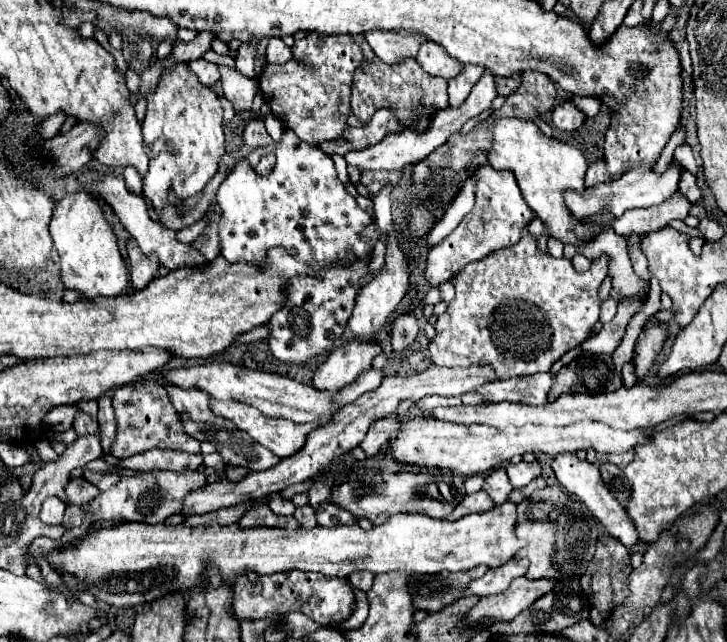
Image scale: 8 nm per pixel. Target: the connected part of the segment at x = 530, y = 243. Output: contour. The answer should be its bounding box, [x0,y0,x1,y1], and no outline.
[430,229,608,379]

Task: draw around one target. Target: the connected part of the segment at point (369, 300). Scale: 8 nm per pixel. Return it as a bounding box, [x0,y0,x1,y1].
[348,243,410,339]

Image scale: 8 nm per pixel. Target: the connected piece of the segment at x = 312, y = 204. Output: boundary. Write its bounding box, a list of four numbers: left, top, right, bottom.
[218,129,372,267]

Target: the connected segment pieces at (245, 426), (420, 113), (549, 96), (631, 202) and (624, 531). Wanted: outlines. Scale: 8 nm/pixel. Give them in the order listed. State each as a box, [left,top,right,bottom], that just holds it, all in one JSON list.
[[212,399,318,459],[352,59,448,131],[490,71,556,121],[564,161,684,219],[552,453,640,553]]

